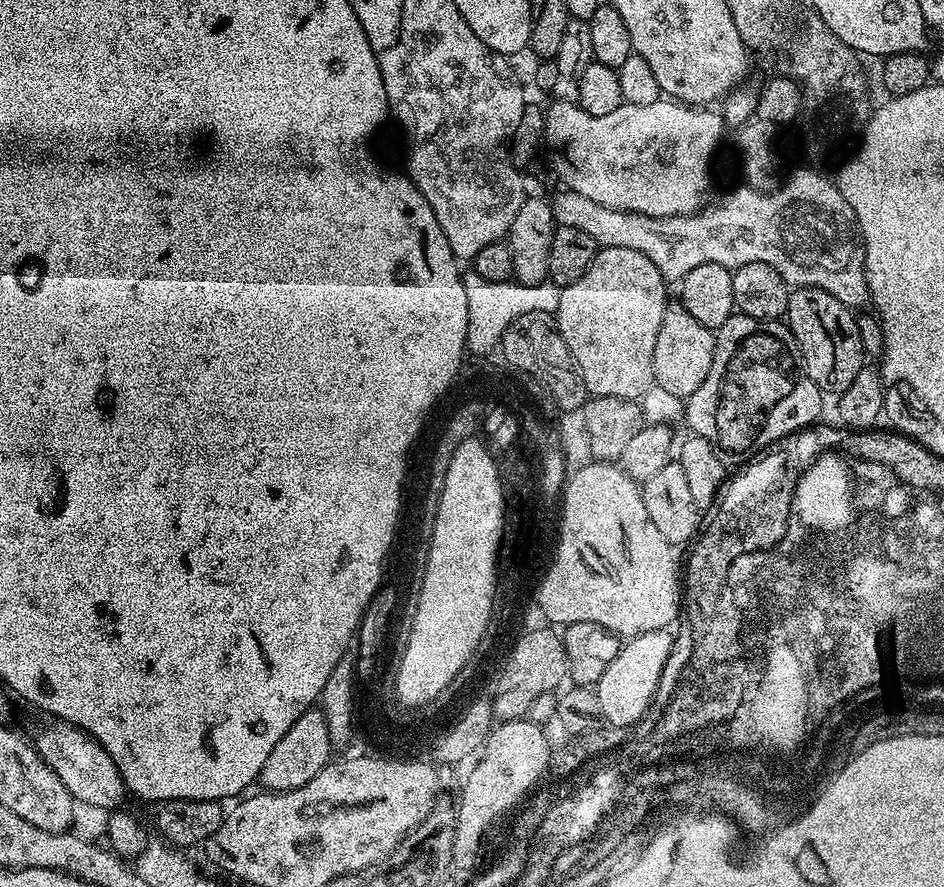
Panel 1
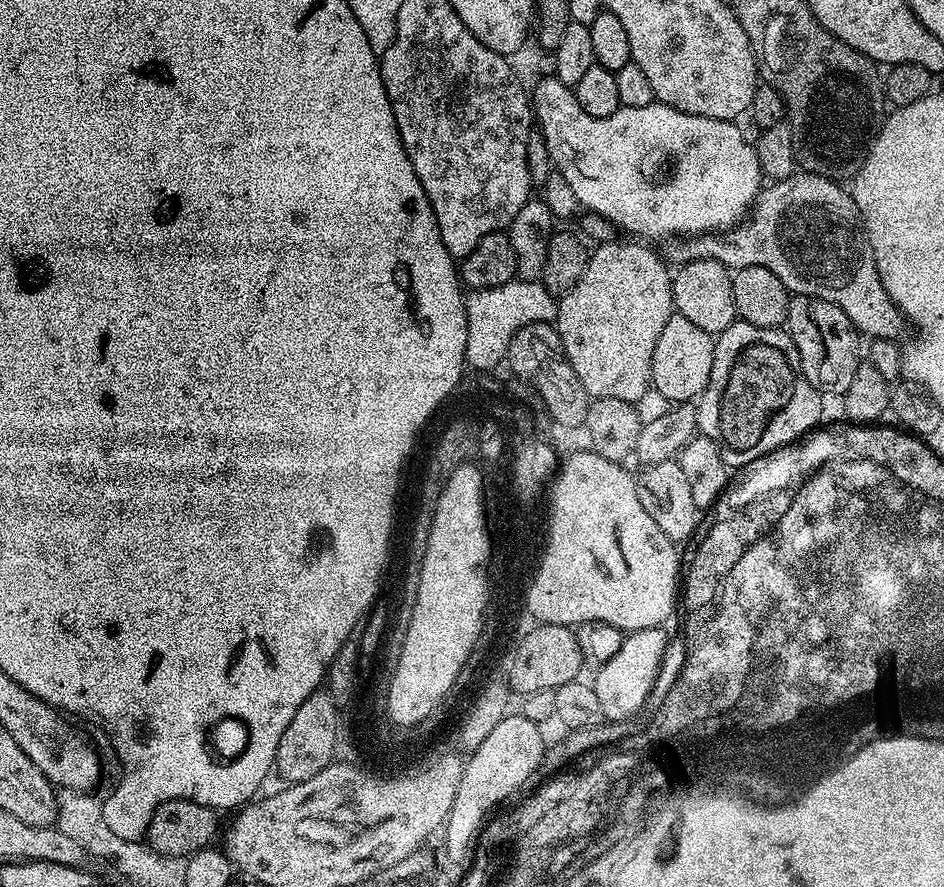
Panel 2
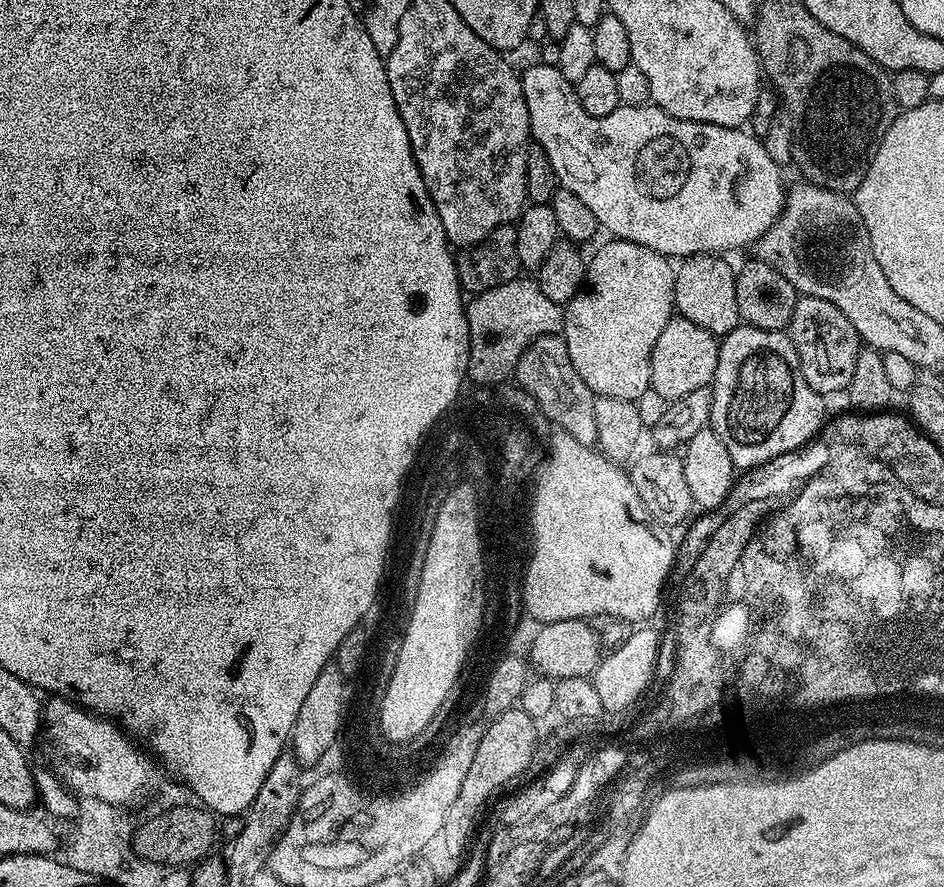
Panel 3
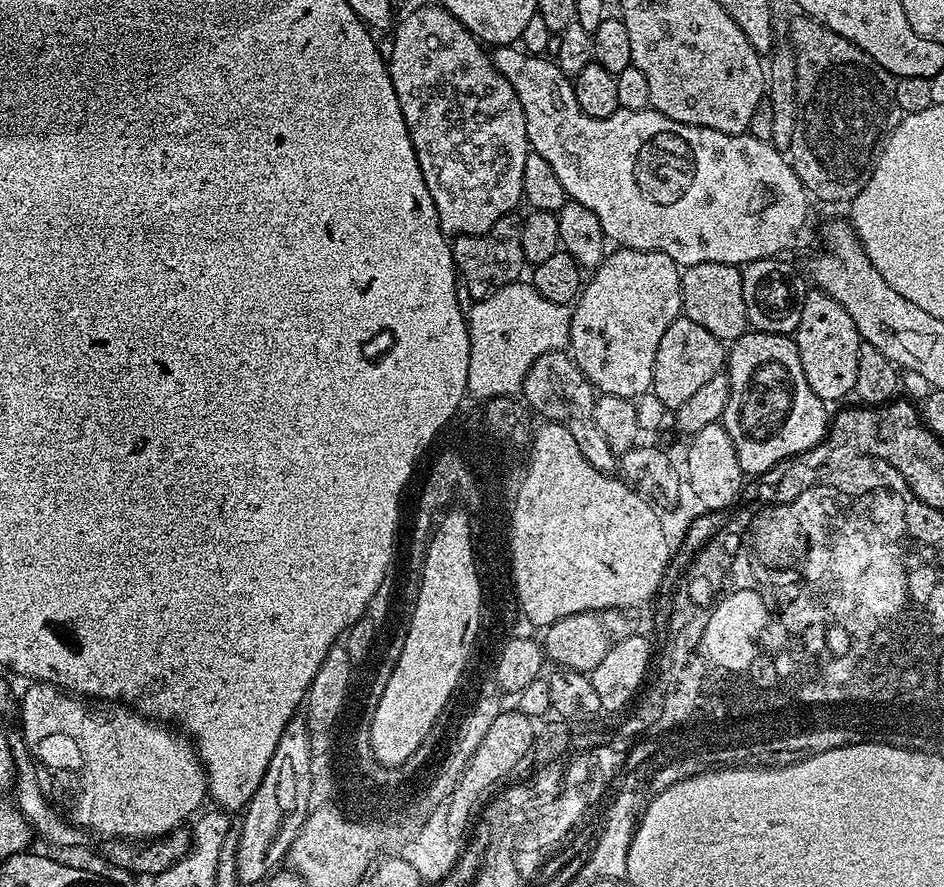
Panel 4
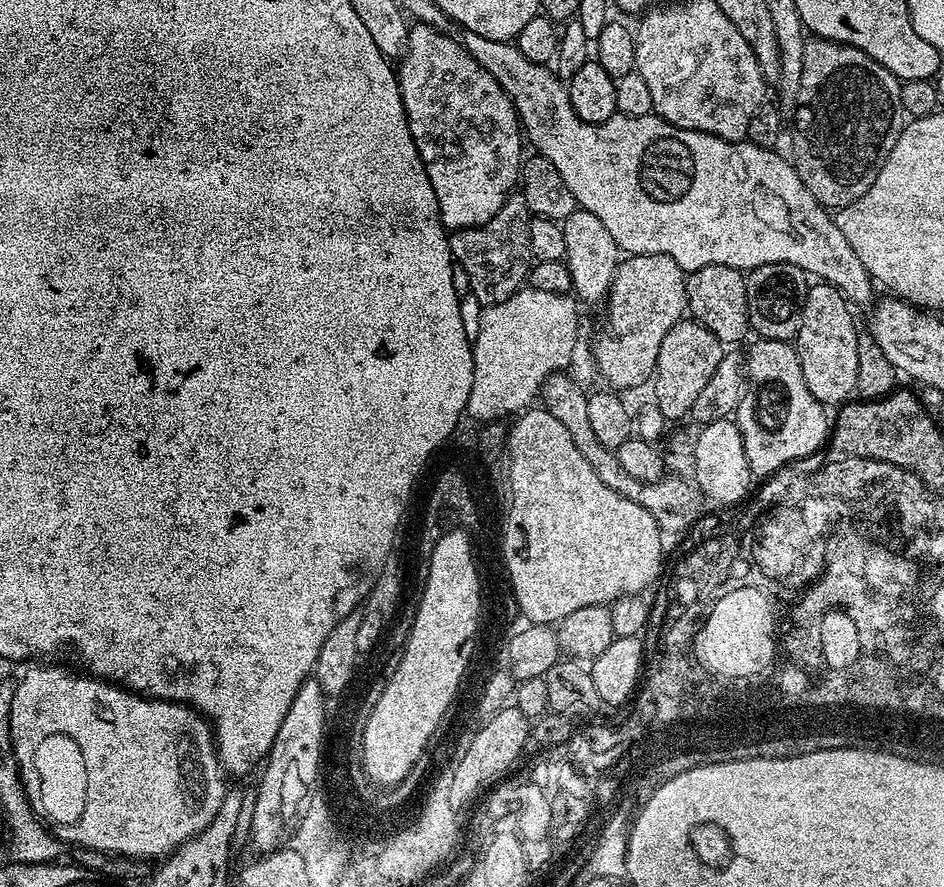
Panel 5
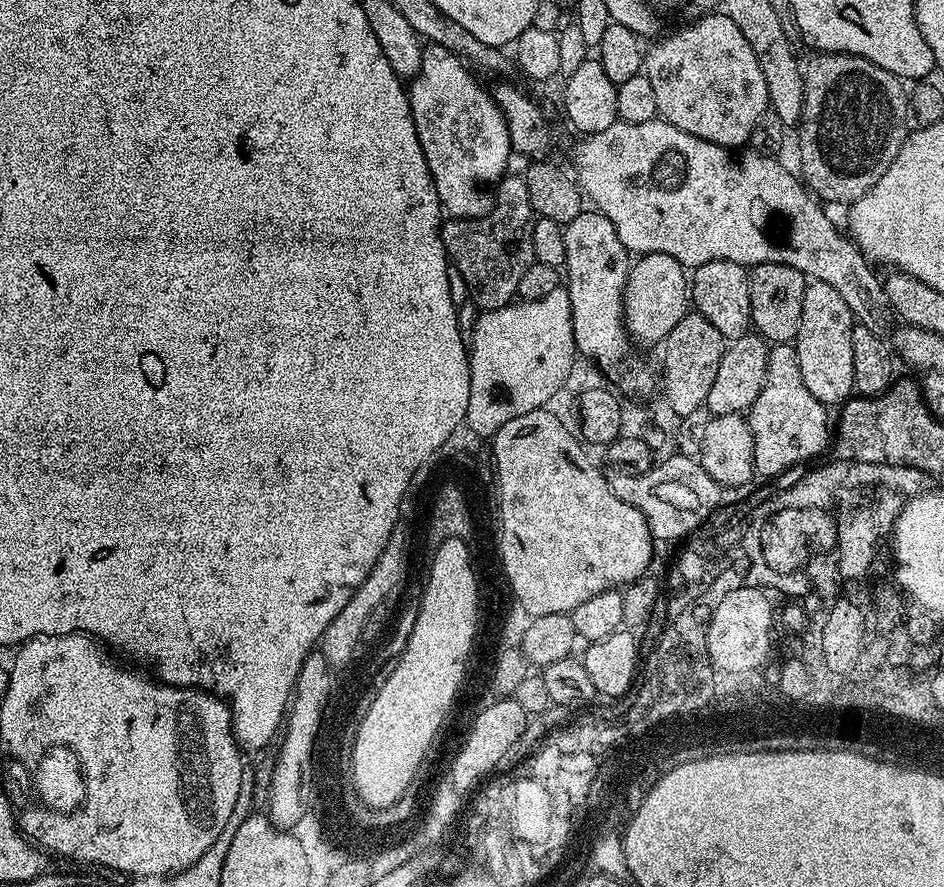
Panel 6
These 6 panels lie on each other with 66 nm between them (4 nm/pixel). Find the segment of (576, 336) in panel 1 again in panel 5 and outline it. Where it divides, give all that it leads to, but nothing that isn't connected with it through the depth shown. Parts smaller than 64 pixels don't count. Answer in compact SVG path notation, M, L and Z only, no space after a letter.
M642 254L628 256L616 265L616 273L612 276L606 293L608 304L608 321L604 328L608 333L601 340L592 344L592 356L596 359L596 368L604 375L605 385L613 389L640 388L644 383L653 379L658 350L662 350L662 338L670 334L670 330L682 319L686 312L686 274L666 254Z

